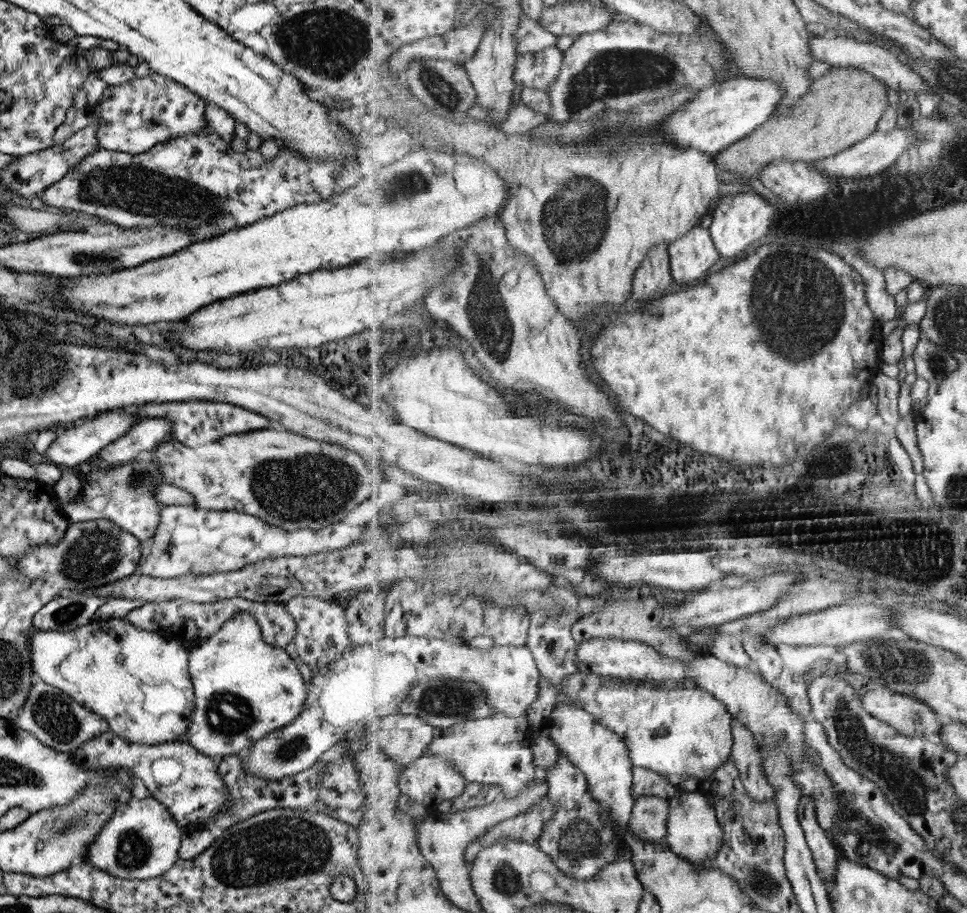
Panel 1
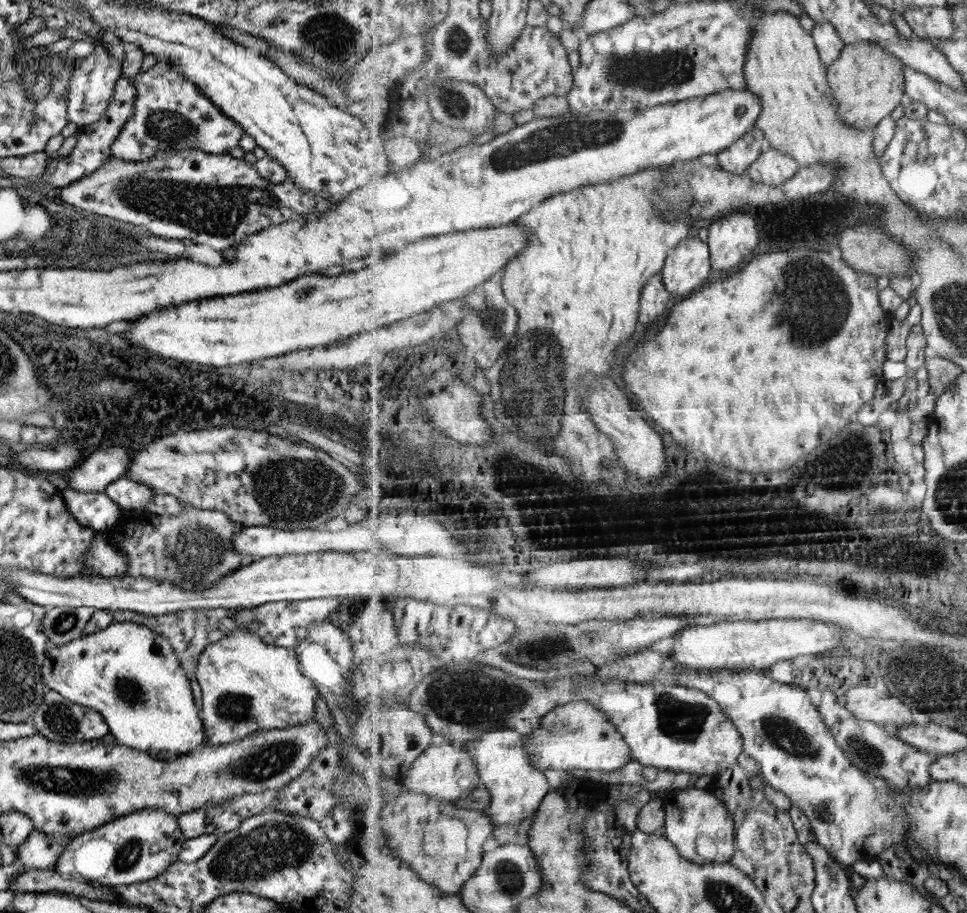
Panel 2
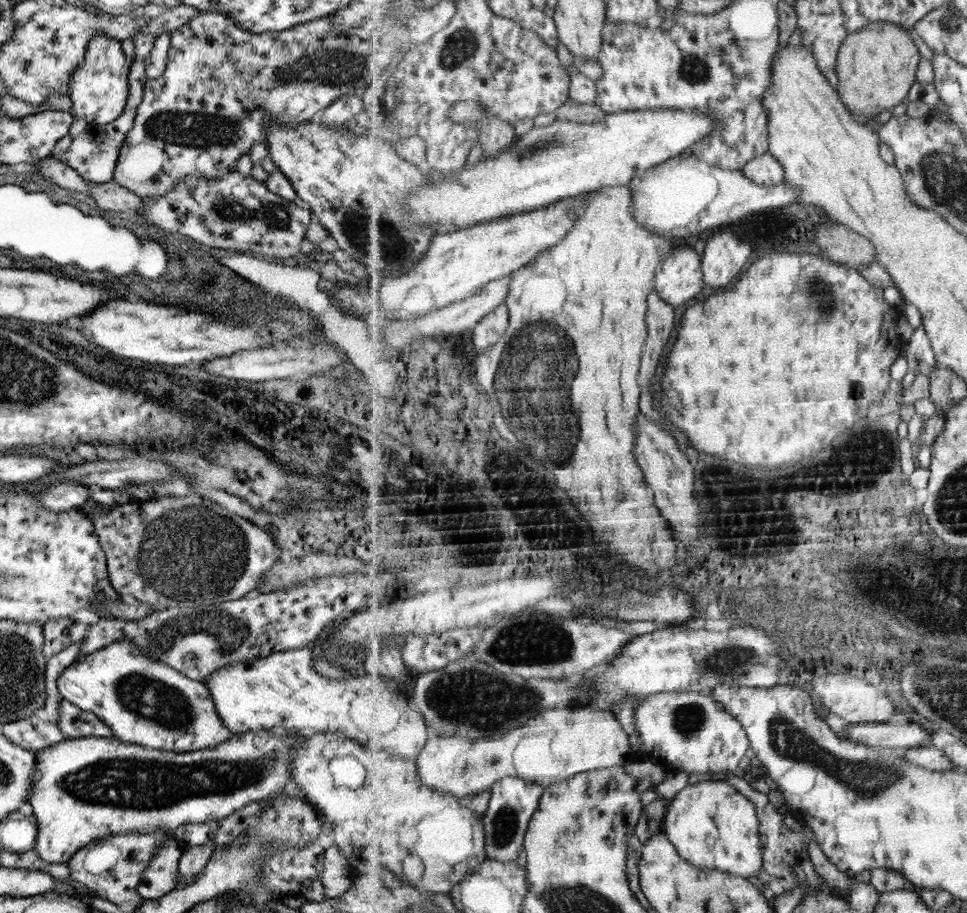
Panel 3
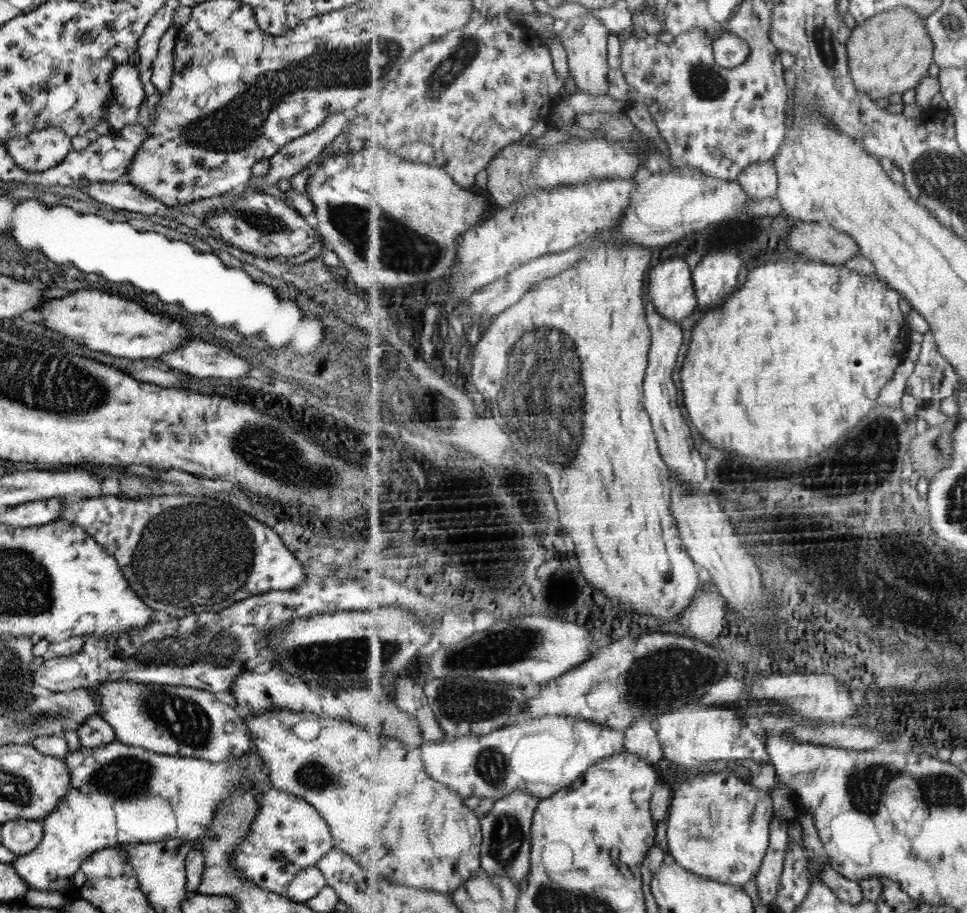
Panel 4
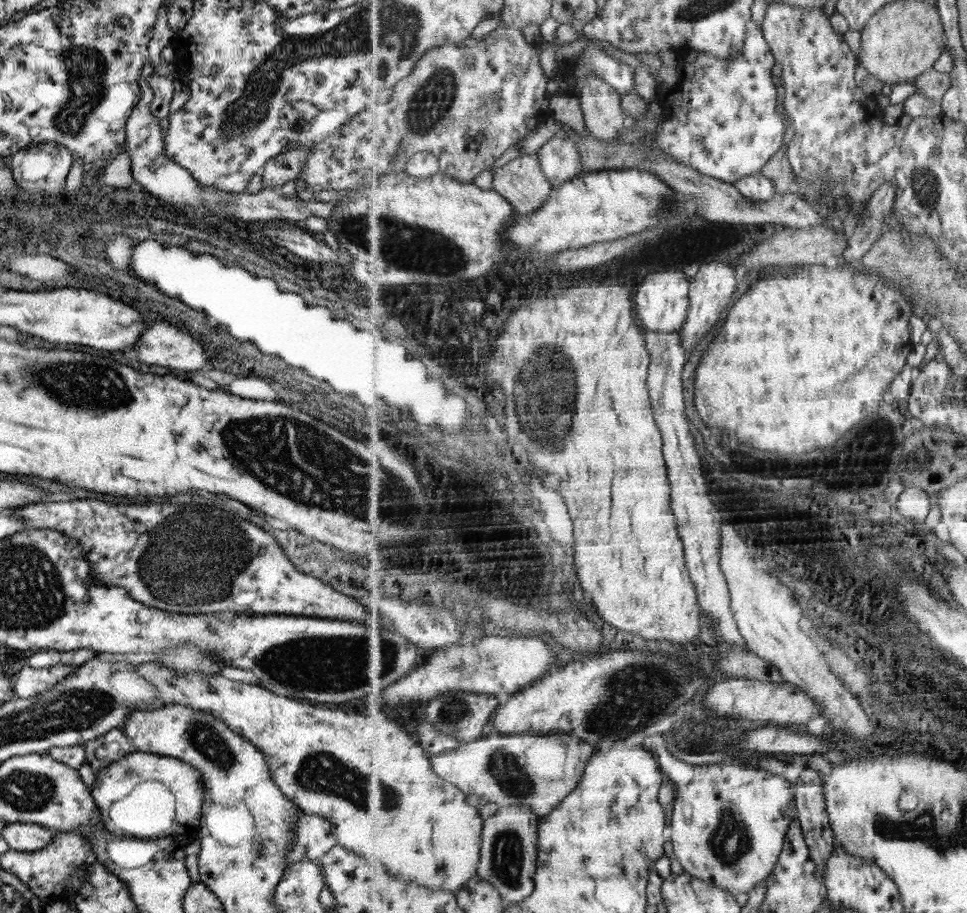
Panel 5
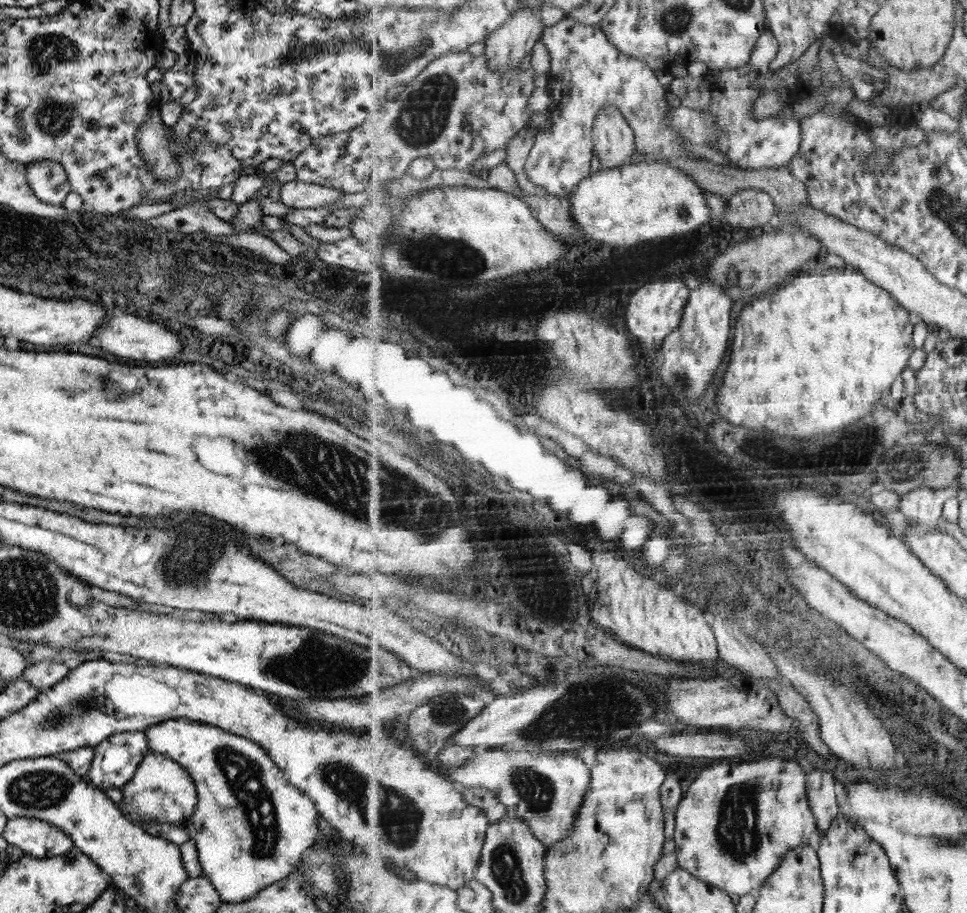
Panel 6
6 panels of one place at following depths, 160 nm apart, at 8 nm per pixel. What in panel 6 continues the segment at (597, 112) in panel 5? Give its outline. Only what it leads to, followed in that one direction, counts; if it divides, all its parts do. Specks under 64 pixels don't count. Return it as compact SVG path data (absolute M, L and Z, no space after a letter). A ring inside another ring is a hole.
M615 106L600 110L593 127L593 136L596 141L595 152L602 168L620 167L637 151L636 132Z

